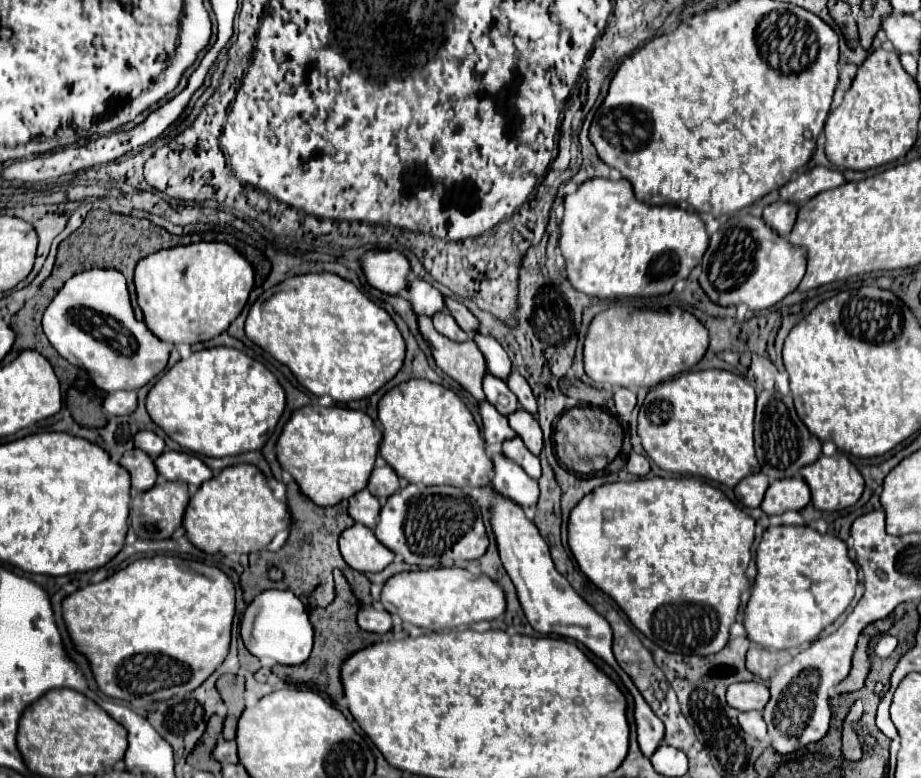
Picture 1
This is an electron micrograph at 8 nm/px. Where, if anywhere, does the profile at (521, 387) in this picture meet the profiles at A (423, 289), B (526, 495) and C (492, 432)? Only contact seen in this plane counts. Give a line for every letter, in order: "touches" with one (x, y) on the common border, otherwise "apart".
A: apart
B: apart
C: apart

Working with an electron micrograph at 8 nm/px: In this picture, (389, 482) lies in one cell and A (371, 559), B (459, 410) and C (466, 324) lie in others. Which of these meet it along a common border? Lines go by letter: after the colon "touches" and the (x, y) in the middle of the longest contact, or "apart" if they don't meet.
A: apart
B: touches (391, 467)
C: apart

